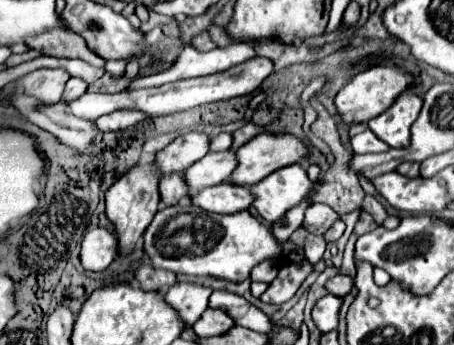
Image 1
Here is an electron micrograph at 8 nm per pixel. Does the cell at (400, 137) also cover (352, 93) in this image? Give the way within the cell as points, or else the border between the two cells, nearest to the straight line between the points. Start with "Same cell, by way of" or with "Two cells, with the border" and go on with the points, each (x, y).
Two cells, with the border (368, 122), (374, 119), (374, 117), (381, 115), (386, 109), (389, 109), (400, 93), (408, 91)

